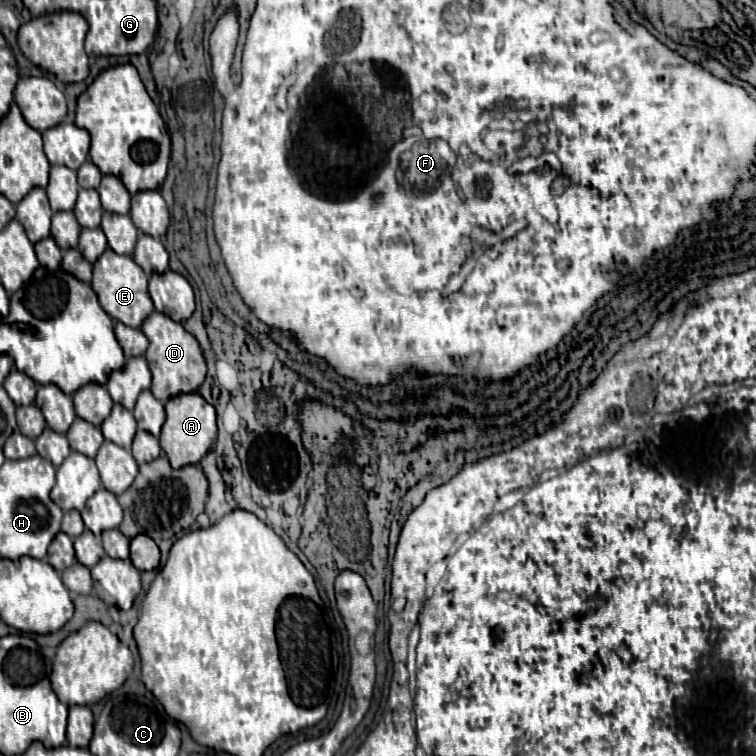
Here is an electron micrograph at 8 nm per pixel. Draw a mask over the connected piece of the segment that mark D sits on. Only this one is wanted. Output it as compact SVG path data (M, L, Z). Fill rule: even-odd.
M154 311L144 323L142 331L150 341L146 349L146 361L152 371L152 395L166 403L178 393L196 393L206 379L206 359L200 343L192 333L188 333L180 323L174 323L168 315Z

